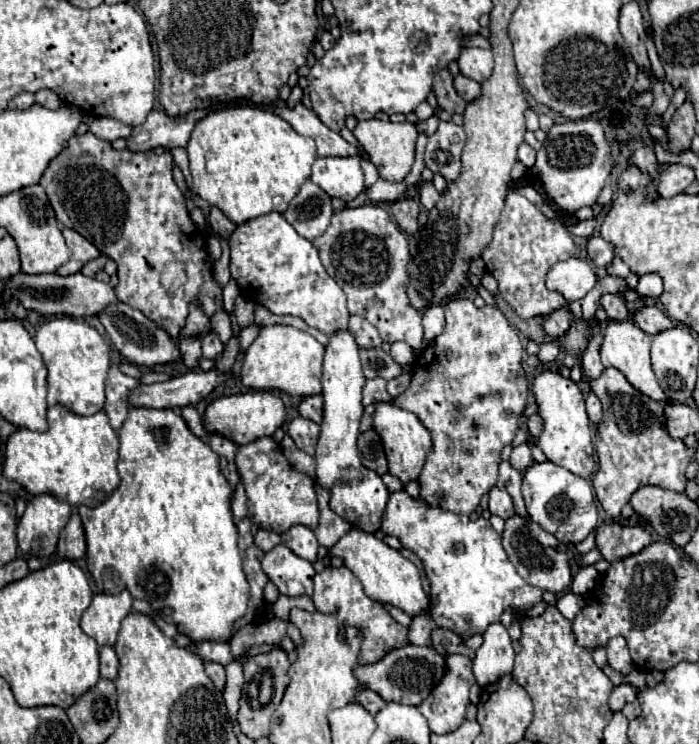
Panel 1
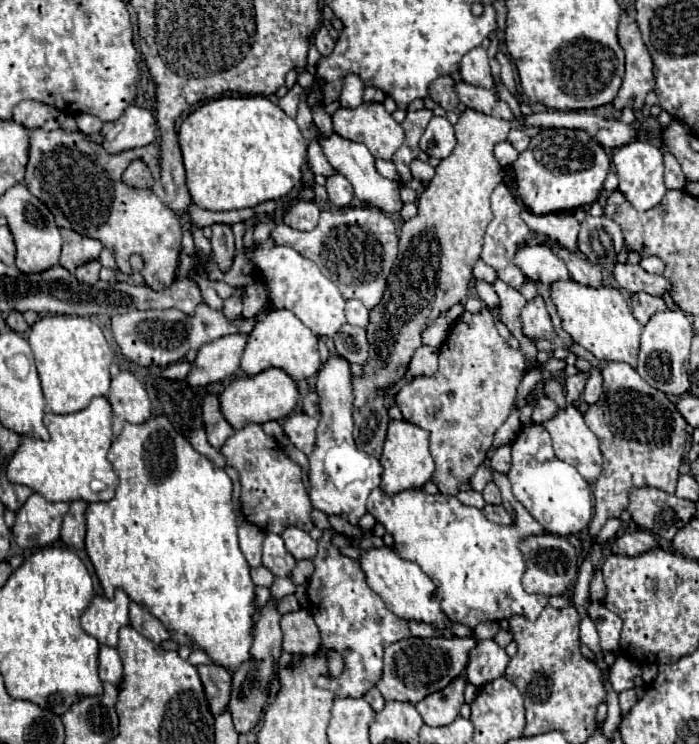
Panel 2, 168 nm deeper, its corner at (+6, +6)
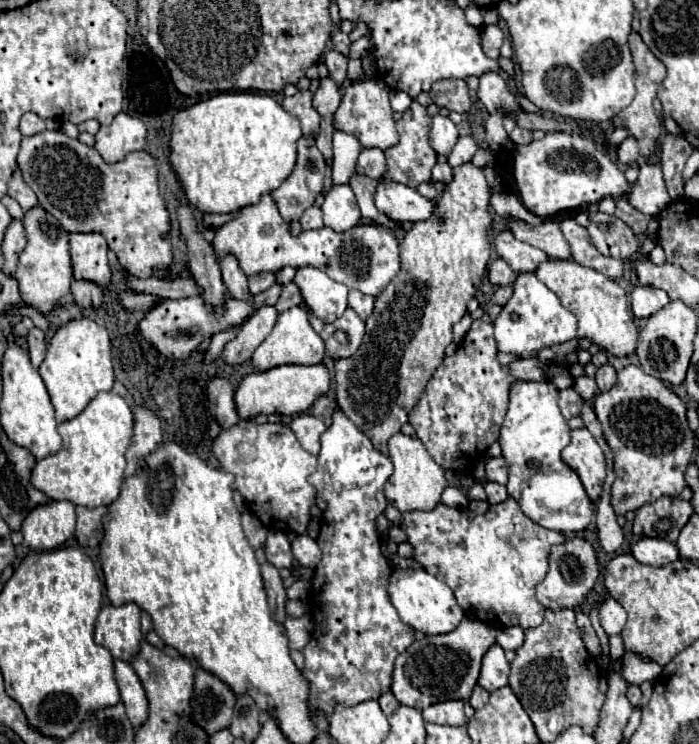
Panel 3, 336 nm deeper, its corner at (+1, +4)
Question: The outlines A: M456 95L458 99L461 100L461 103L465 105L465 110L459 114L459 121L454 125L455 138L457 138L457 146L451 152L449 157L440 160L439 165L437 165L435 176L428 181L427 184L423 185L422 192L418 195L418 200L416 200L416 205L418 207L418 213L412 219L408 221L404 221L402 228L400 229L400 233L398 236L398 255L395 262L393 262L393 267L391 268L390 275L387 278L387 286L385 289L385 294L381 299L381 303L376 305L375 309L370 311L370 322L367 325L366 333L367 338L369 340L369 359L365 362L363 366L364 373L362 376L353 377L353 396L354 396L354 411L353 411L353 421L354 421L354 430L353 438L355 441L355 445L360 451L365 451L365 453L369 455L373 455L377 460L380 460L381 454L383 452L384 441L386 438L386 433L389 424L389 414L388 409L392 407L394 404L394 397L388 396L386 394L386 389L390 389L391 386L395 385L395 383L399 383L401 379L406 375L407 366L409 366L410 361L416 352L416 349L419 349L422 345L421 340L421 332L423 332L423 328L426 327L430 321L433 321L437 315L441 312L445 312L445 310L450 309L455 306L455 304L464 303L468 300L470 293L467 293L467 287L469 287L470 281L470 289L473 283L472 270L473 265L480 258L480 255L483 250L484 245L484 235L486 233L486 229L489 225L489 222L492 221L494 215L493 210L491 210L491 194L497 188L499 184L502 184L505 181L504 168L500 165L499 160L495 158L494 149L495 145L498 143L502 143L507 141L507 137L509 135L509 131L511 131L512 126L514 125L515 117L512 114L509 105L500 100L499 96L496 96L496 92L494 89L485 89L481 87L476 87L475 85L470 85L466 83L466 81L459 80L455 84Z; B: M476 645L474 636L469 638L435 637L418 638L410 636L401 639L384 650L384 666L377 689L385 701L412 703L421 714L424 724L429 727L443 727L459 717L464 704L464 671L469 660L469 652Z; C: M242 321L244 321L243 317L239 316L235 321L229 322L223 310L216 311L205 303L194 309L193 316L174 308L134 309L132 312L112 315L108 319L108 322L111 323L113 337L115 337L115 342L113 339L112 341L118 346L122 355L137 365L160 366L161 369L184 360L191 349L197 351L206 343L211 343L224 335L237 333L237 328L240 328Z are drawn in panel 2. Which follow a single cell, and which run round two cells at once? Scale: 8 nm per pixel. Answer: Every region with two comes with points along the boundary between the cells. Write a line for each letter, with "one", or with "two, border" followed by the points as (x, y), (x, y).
A: two, border (466, 108), (492, 114), (513, 123)
B: two, border (463, 676), (457, 676), (443, 688), (424, 696), (415, 705)
C: one

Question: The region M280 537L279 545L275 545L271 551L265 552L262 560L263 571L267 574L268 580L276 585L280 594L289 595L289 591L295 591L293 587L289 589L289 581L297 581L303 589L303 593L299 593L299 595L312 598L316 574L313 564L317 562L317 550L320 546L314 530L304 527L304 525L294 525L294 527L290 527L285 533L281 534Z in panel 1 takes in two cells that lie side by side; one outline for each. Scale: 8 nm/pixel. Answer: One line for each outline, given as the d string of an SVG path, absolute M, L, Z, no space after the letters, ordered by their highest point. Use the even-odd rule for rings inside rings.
M294 525L280 535L281 544L289 547L295 555L306 559L309 563L317 562L317 550L320 544L314 530L304 525Z
M279 543L279 545L275 545L271 551L265 552L262 560L262 569L267 574L268 580L276 585L280 594L289 595L289 591L295 591L293 587L289 589L289 581L297 581L297 583L301 585L301 589L303 589L303 593L299 593L299 595L306 595L312 598L314 577L316 574L315 568L313 568L313 564L309 563L306 559L299 557L299 555L295 555L286 545Z

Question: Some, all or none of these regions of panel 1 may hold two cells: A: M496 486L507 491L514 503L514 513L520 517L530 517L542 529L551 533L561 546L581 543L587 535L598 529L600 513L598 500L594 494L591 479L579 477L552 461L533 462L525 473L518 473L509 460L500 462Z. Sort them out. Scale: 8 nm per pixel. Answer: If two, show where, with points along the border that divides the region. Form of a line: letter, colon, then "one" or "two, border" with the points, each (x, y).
A: two, border (522, 474), (520, 490), (528, 516)

